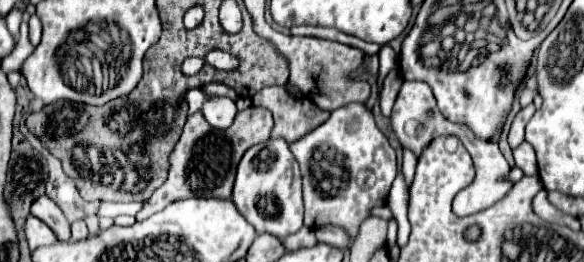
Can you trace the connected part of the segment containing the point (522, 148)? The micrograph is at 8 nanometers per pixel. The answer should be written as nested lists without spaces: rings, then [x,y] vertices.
[[[526,141],[520,143],[514,149],[514,161],[516,161],[516,167],[520,167],[522,171],[528,169],[530,175],[536,175],[536,153],[534,153],[534,149]]]

